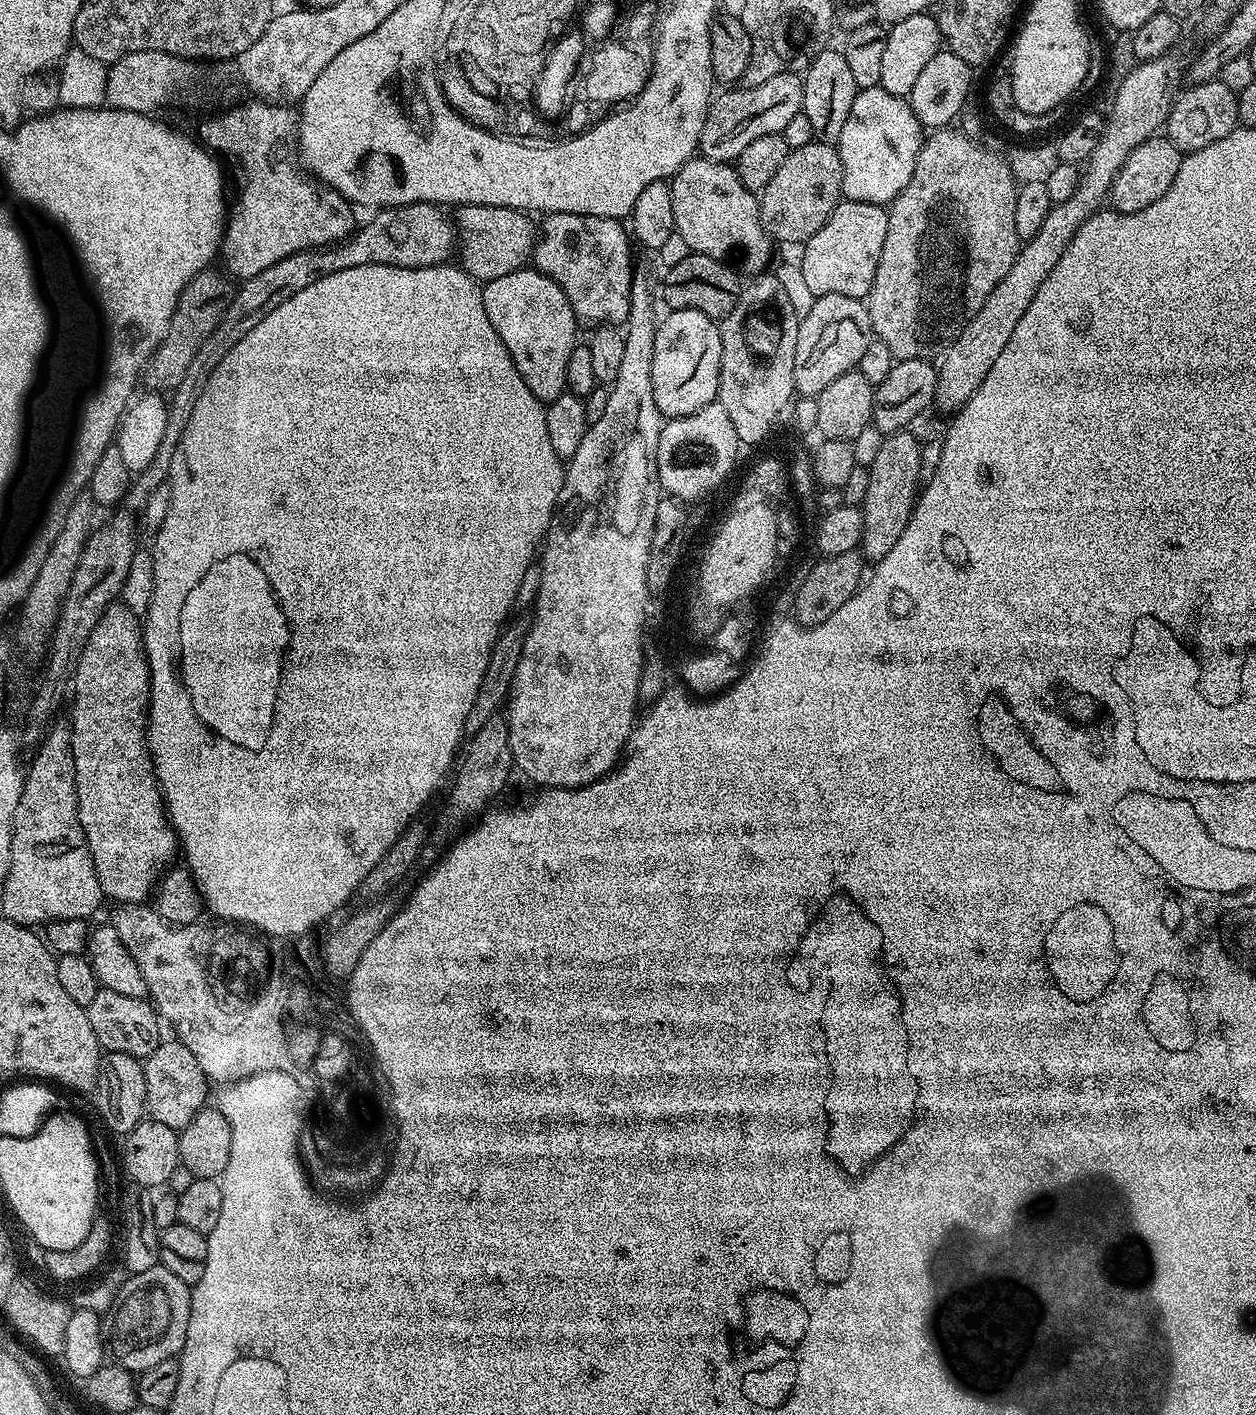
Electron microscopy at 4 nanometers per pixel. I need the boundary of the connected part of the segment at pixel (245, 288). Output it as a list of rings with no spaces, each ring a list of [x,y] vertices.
[[[407,204],[397,208],[381,208],[373,215],[376,216],[373,220],[368,220],[365,224],[363,221],[352,235],[340,243],[329,244],[327,248],[295,252],[282,258],[274,266],[262,270],[262,274],[254,274],[239,285],[236,297],[229,302],[228,309],[224,312],[225,324],[217,323],[212,331],[201,339],[199,355],[219,357],[229,341],[241,330],[247,329],[276,300],[278,293],[289,292],[293,296],[298,294],[298,290],[310,286],[310,282],[326,278],[326,274],[367,264],[433,268],[435,264],[445,263],[449,259],[447,256],[451,252],[453,255],[454,252],[454,224],[444,212],[447,211],[438,204]]]

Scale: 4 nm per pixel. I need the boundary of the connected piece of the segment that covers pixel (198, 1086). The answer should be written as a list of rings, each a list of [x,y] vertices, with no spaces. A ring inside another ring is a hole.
[[[175,1038],[165,1039],[156,1047],[154,1054],[143,1061],[146,1078],[147,1115],[153,1120],[162,1122],[162,1126],[170,1126],[177,1130],[185,1128],[195,1118],[201,1108],[209,1103],[208,1086],[210,1080],[205,1076],[202,1066],[198,1066],[198,1058],[186,1050],[186,1046]]]

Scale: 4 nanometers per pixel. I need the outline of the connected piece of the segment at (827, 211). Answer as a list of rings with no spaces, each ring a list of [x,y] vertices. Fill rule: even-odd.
[[[819,142],[791,149],[786,162],[782,162],[778,174],[770,178],[758,199],[762,226],[773,241],[803,245],[824,225],[826,218],[830,218],[842,199],[842,158],[839,151],[831,144]]]

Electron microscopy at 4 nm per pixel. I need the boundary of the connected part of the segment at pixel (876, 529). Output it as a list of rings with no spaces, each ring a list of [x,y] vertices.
[[[912,430],[889,432],[882,442],[882,450],[878,450],[874,462],[867,465],[870,483],[866,485],[866,498],[862,505],[864,529],[859,547],[865,561],[887,560],[888,555],[895,552],[898,538],[904,536],[912,510],[916,506],[918,489],[921,487],[921,443],[921,437],[916,437]]]

